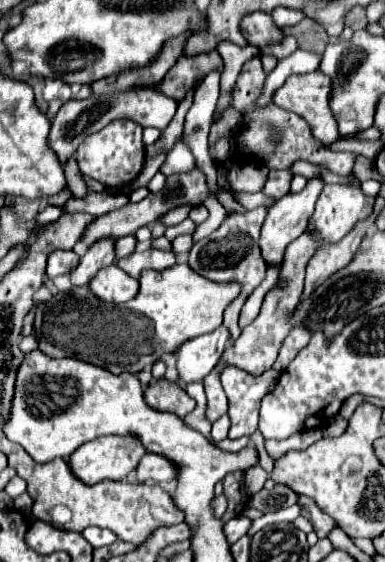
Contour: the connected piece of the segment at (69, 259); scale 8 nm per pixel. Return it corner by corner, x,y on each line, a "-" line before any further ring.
57,249
49,255
47,259
47,277
55,279
57,275
65,275
71,273
75,267
79,265
79,255
75,251
65,251
65,249

